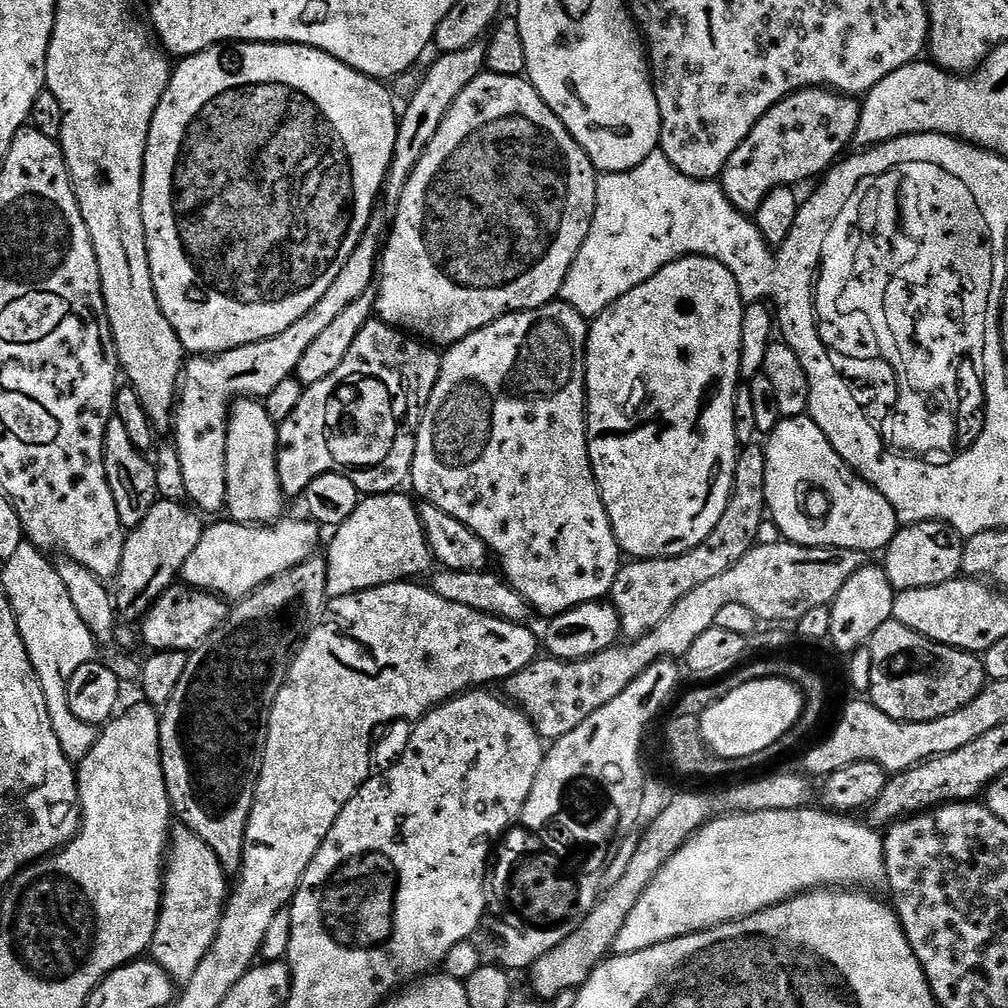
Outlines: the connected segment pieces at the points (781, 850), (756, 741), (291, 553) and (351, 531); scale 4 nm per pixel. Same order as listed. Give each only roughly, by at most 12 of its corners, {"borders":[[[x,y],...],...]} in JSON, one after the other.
{"borders":[[[817,808],[711,820],[617,956],[825,886],[883,885],[884,836]],[[781,676],[738,686],[698,718],[709,752],[759,757],[796,725],[804,693]],[[209,523],[183,583],[243,598],[313,559],[321,525]],[[364,496],[326,553],[329,597],[433,567],[417,501]]]}

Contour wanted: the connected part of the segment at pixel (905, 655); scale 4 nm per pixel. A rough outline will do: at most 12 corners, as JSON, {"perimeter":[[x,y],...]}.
{"perimeter":[[890,619],[874,630],[867,695],[930,722],[984,689],[984,661]]}

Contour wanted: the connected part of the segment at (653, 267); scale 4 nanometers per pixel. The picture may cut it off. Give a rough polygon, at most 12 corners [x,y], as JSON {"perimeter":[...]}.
{"perimeter":[[664,152],[597,179],[559,299],[601,316],[684,256],[760,244]]}

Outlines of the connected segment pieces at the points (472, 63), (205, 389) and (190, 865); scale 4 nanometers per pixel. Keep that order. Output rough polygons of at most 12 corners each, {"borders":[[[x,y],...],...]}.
{"borders":[[[484,44],[442,52],[403,105],[383,195],[400,203],[458,94],[485,71]],[[373,214],[334,286],[282,334],[185,363],[174,413],[187,499],[225,511],[237,398],[265,398],[378,276]],[[170,832],[151,959],[187,982],[230,880],[194,834]]]}

